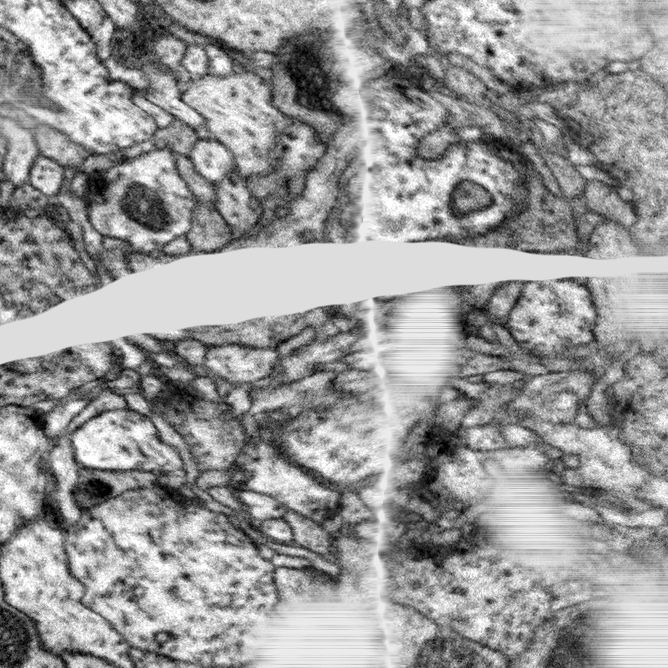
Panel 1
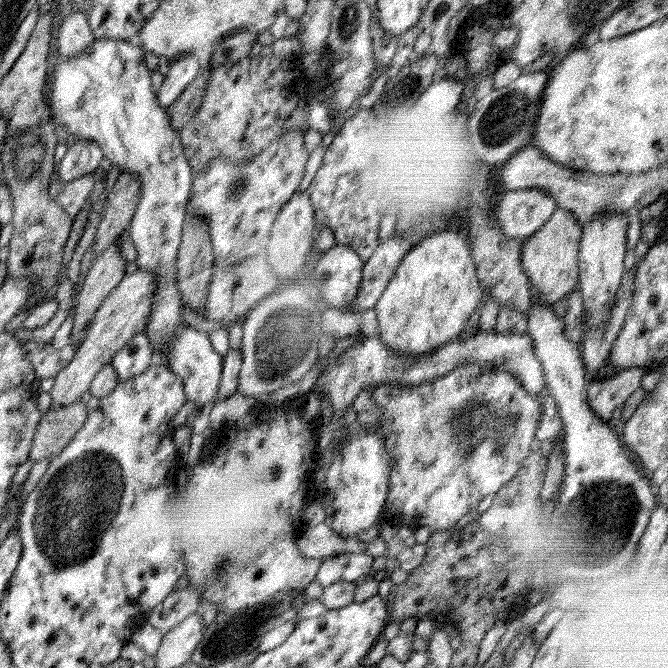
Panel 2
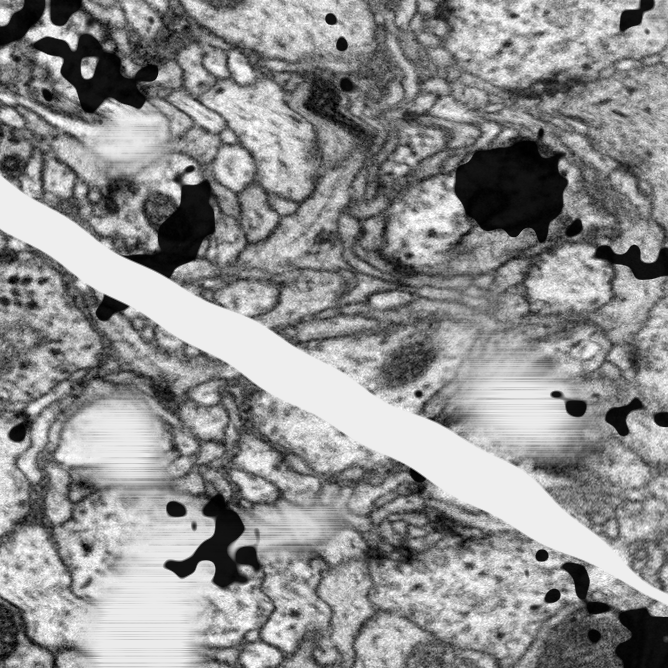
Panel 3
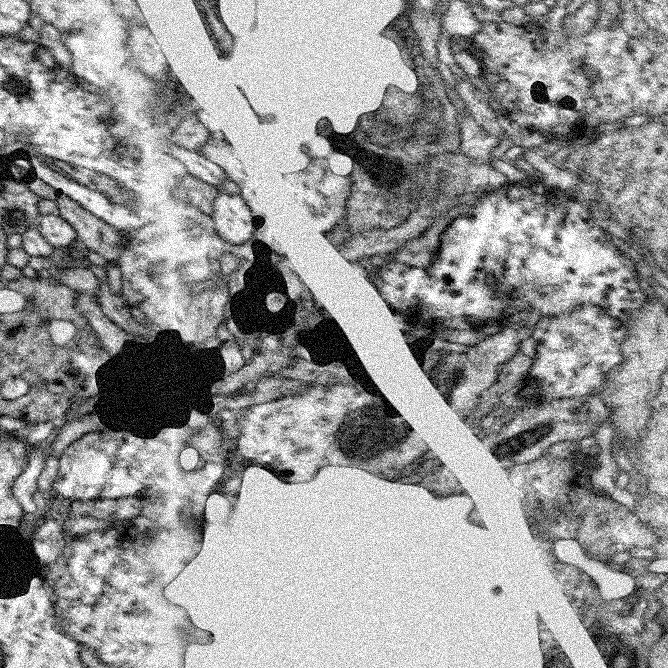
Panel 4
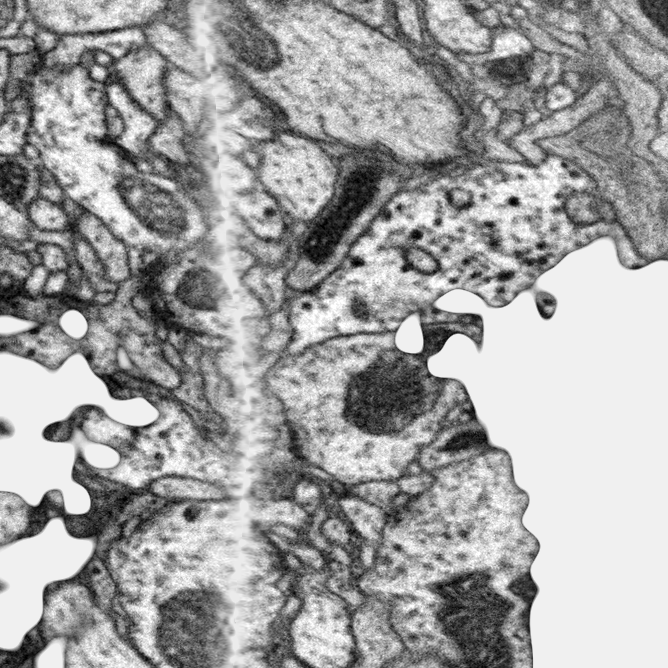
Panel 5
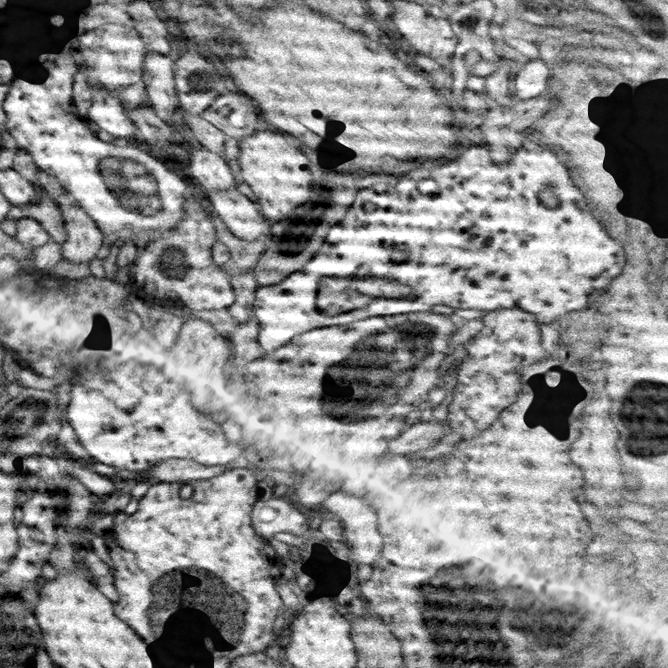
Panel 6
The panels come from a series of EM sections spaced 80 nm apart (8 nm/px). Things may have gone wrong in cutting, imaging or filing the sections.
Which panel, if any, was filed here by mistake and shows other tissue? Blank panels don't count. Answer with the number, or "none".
2

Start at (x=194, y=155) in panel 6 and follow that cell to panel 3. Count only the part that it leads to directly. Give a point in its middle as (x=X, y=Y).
(x=203, y=117)

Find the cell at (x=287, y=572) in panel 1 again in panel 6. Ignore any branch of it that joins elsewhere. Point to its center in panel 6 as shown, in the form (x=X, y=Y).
(x=321, y=644)

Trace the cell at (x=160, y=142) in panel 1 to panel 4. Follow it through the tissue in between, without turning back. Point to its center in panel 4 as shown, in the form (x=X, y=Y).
(x=192, y=190)

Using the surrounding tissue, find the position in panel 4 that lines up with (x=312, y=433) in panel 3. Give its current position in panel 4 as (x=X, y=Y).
(x=302, y=455)

